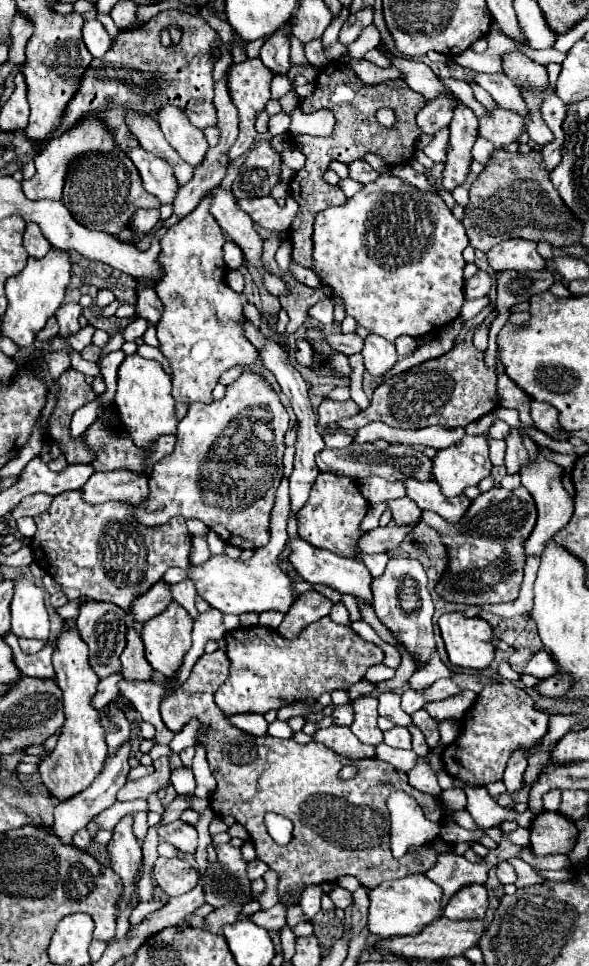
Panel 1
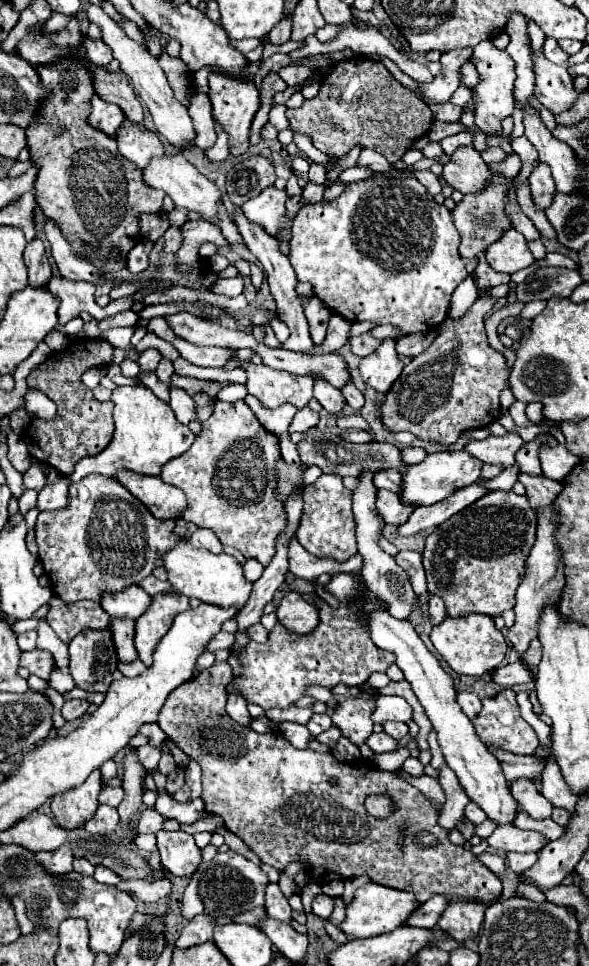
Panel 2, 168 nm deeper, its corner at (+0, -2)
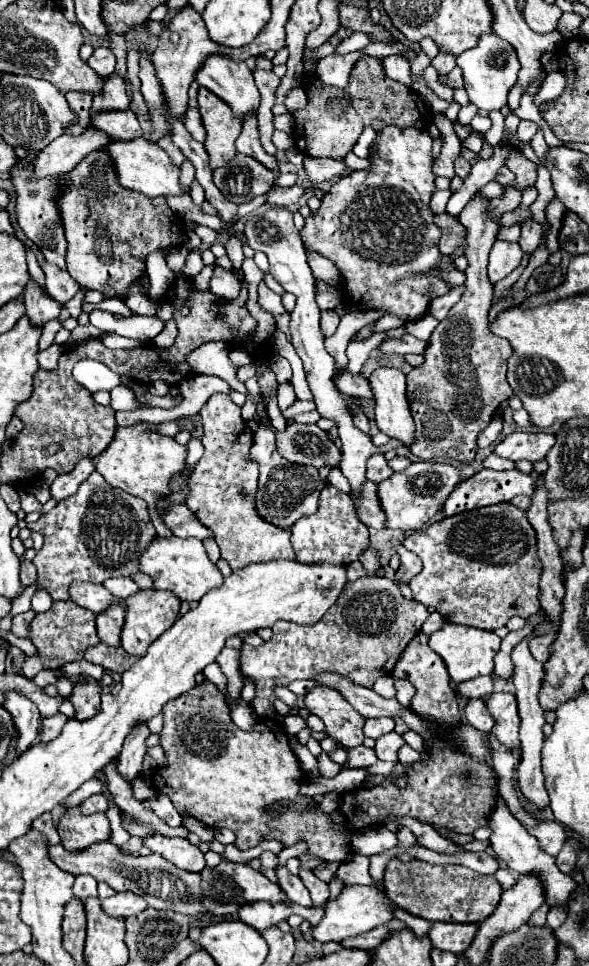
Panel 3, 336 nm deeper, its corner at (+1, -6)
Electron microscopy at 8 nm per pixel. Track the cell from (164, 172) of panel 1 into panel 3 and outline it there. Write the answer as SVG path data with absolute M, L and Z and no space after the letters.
M107 111L105 115L93 115L91 123L97 129L103 129L111 141L131 141L143 137L143 129L137 121L137 115L129 111Z

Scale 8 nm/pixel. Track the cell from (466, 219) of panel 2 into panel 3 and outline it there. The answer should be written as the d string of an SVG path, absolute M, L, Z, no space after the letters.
M449 213L435 215L435 223L443 229L443 235L439 239L439 251L443 251L445 257L449 257L457 247L465 251L467 247L467 229L461 225L461 221Z

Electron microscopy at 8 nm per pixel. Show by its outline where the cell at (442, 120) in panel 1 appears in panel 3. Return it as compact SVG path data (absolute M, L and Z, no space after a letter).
M439 53L433 59L433 67L437 69L439 77L445 77L455 67L455 55L451 55L451 53Z

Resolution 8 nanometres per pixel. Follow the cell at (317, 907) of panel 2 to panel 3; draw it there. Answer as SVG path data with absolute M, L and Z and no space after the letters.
M277 867L277 877L279 877L279 885L287 893L289 901L299 903L303 907L313 907L309 891L307 891L307 887L303 885L303 881L299 877L291 875L285 867Z

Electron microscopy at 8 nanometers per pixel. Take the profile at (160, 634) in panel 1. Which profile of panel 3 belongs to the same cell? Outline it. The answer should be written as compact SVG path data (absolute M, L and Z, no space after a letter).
M145 589L145 591L137 591L135 595L131 595L127 599L127 615L125 615L125 625L123 625L123 633L121 633L121 647L129 655L143 657L147 653L147 647L163 631L167 631L167 627L171 627L171 623L175 623L175 619L179 617L179 607L181 607L181 601L173 591Z

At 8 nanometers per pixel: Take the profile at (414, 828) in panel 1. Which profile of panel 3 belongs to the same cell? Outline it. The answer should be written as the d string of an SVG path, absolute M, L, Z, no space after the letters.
M409 729L409 731L403 735L403 739L405 739L405 743L407 743L409 747L419 749L419 753L425 753L427 745L425 745L425 741L423 741L423 737L421 737L421 735L415 735L415 733Z

